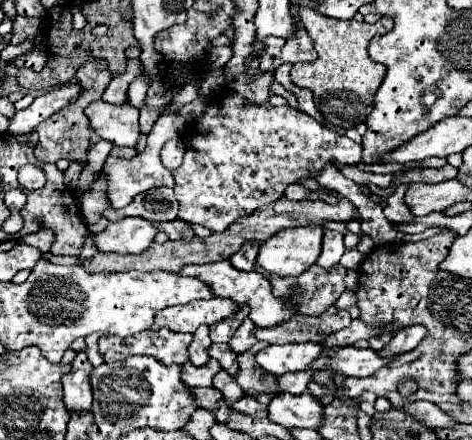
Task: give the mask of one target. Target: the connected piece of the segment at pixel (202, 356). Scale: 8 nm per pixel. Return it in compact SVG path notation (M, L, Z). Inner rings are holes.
M209 326L197 328L197 332L193 334L193 342L189 344L189 362L193 366L203 366L209 360L209 354L207 354L209 346L211 346Z

